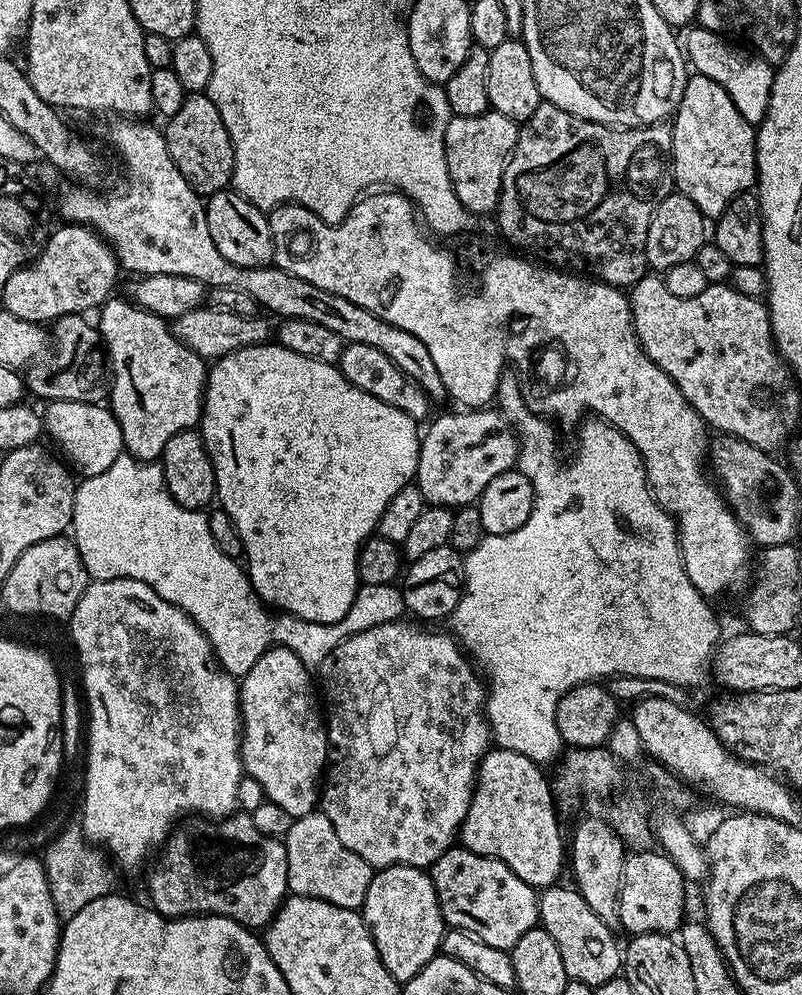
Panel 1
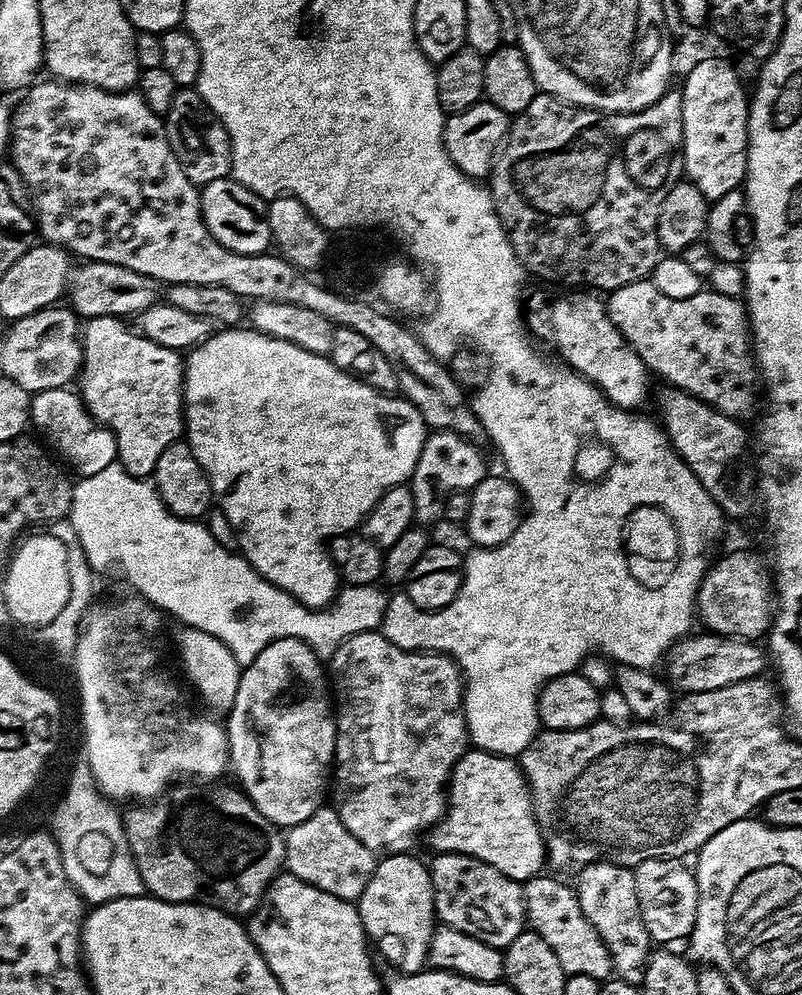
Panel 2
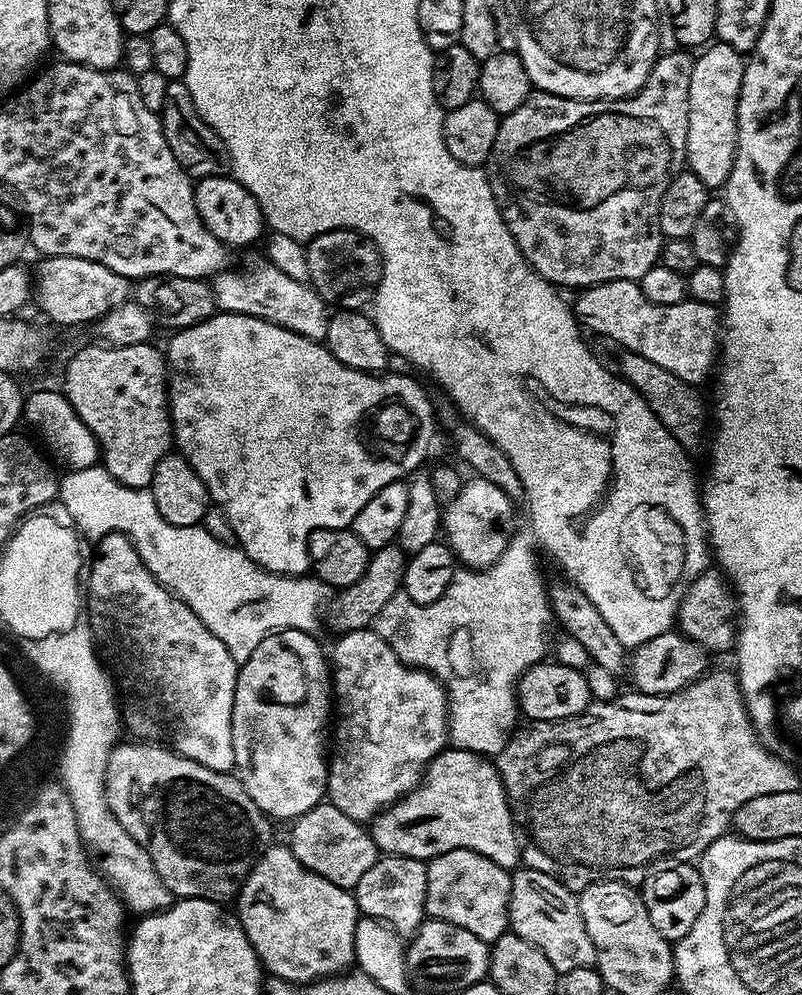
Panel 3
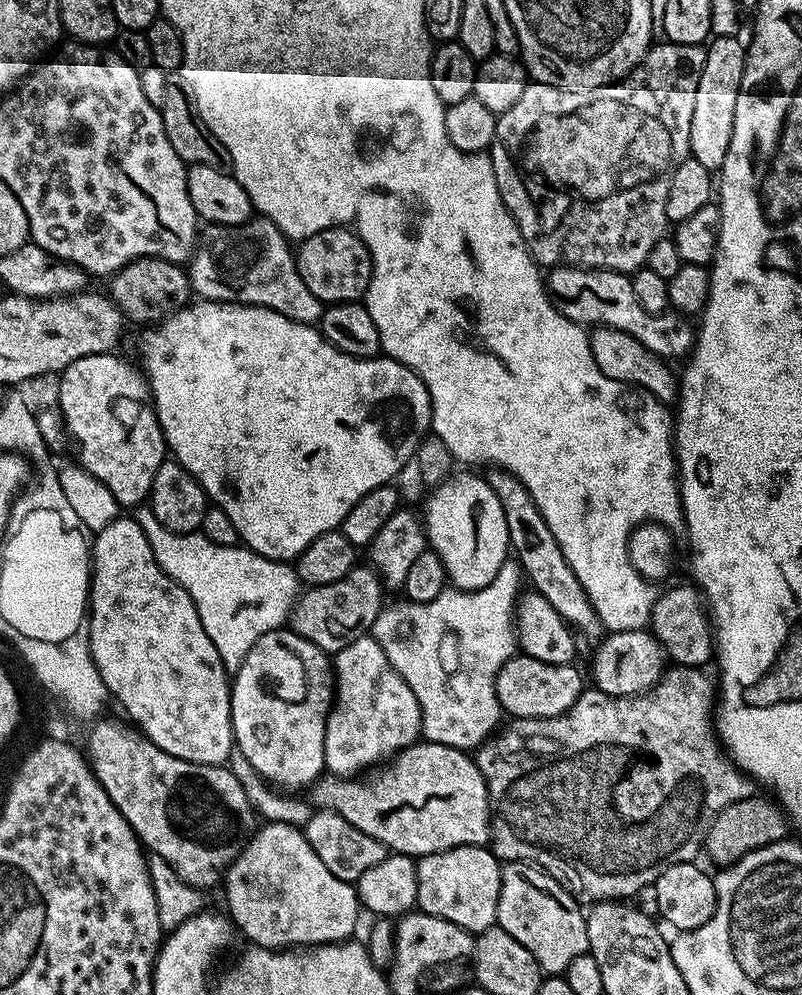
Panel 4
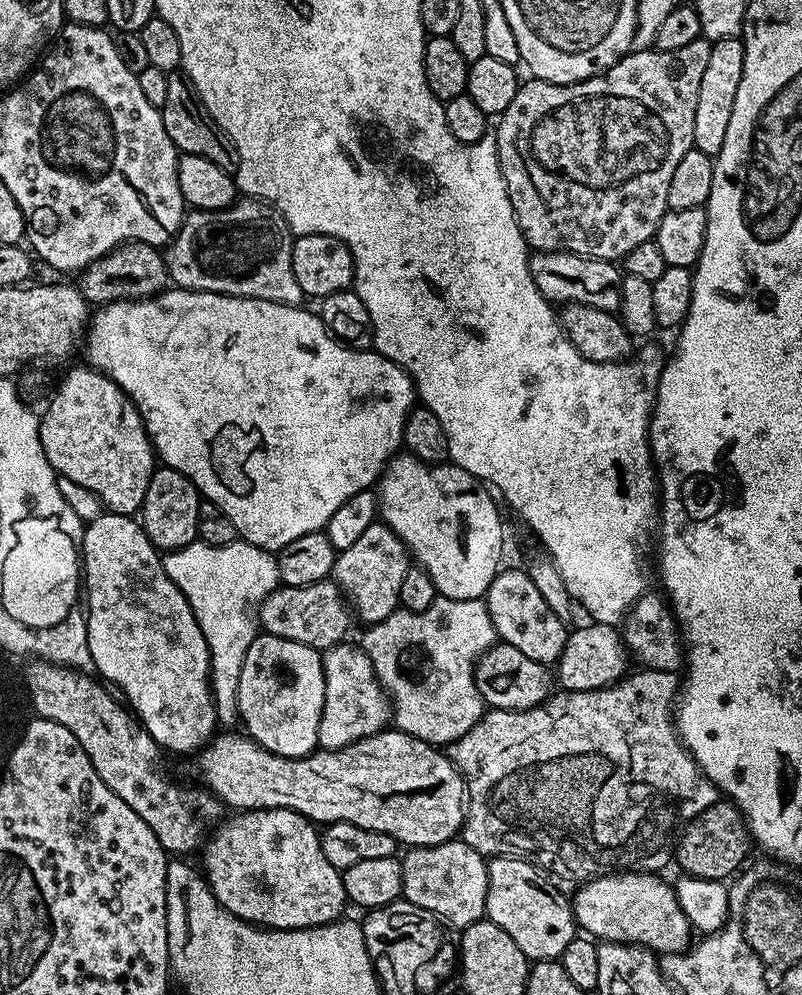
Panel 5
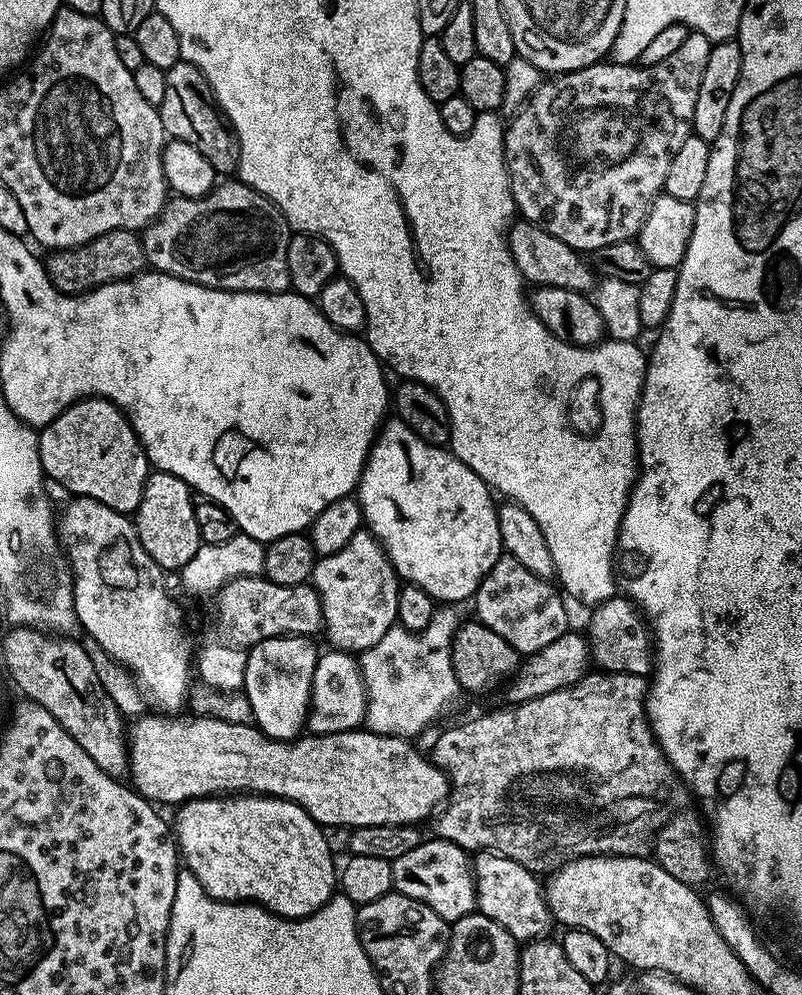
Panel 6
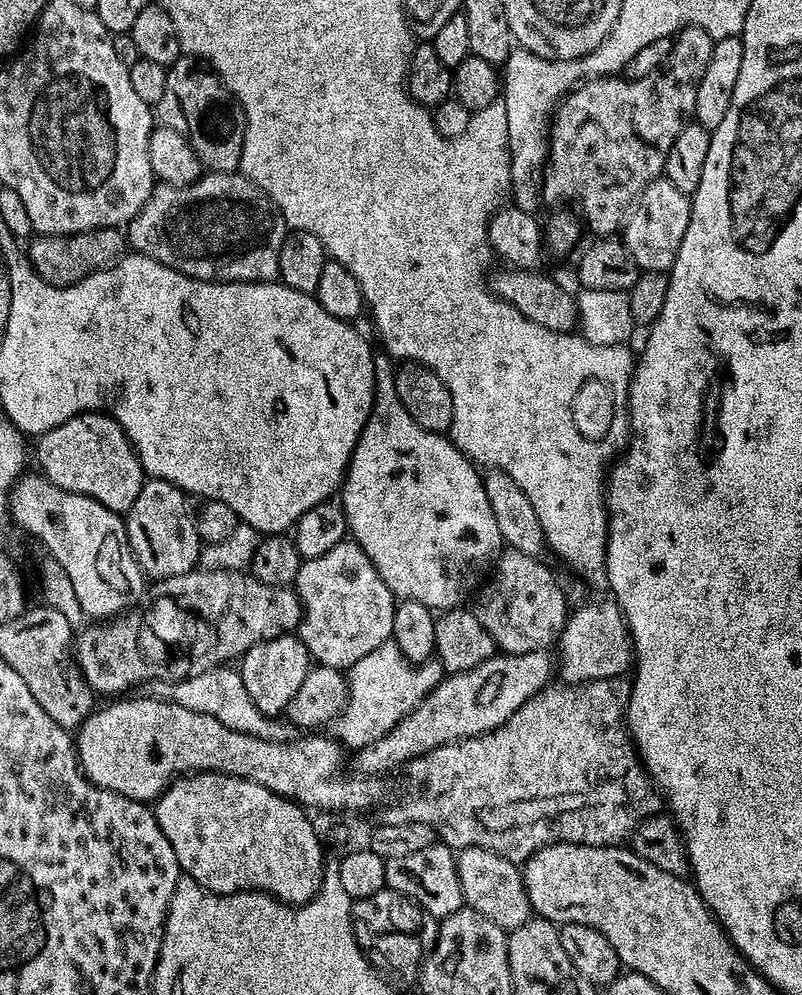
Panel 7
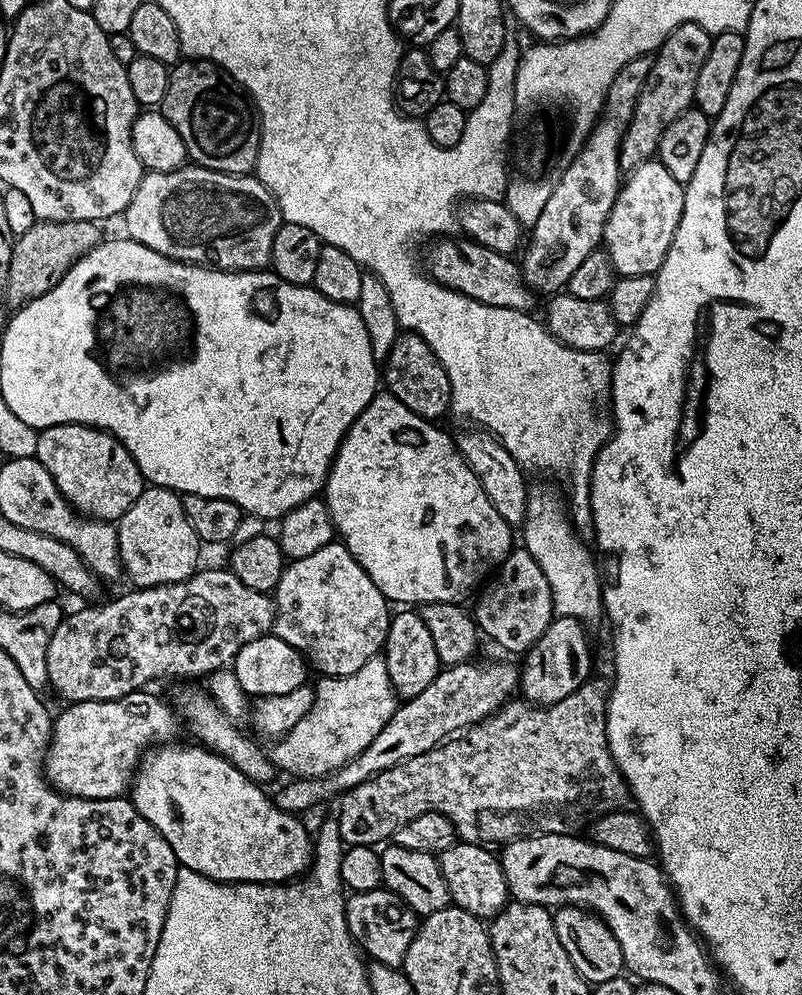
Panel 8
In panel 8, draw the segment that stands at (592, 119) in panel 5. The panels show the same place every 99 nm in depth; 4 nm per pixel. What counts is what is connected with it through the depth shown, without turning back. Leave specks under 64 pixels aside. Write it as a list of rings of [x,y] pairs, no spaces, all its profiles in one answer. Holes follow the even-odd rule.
[[[686,22],[664,39],[664,45],[655,53],[650,78],[646,78],[646,86],[642,86],[632,120],[624,131],[624,141],[620,143],[621,169],[631,170],[653,159],[670,122],[693,107],[694,82],[698,82],[698,70],[702,70],[702,62],[706,62],[706,54],[710,54],[712,37],[713,33],[707,32],[702,26]]]

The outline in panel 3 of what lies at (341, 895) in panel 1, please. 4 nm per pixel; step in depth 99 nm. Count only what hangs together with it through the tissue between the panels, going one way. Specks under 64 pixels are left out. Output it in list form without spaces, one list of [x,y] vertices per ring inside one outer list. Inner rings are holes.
[[[330,802],[314,806],[306,814],[291,821],[290,828],[292,853],[307,868],[314,870],[314,874],[322,874],[322,878],[334,882],[334,886],[355,889],[358,878],[362,878],[362,874],[366,874],[366,870],[370,870],[370,866],[374,866],[378,859],[378,849],[372,841],[371,831],[361,821],[342,814],[342,810]]]

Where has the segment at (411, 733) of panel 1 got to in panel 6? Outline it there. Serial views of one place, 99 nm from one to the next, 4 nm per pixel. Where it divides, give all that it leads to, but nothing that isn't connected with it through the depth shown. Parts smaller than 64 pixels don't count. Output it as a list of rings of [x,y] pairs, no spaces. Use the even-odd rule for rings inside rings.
[[[339,650],[321,651],[314,666],[312,704],[308,708],[307,731],[313,736],[338,734],[359,729],[368,709],[368,695],[360,673],[360,661],[353,653]]]

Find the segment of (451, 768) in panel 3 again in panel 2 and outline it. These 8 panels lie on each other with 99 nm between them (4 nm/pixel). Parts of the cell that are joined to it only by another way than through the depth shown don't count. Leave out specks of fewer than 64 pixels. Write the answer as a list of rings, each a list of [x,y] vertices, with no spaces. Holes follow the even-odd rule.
[[[479,750],[465,751],[464,755],[452,767],[452,779],[446,789],[446,811],[444,817],[433,824],[426,840],[432,850],[451,850],[466,854],[502,870],[506,878],[527,882],[533,876],[539,876],[546,868],[544,835],[532,809],[532,793],[528,791],[528,780],[519,763],[513,757],[499,756],[493,752]]]

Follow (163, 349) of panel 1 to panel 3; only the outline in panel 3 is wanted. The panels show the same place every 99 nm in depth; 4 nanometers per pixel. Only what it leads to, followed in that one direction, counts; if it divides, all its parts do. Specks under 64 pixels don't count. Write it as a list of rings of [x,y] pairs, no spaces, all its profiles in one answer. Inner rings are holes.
[[[152,342],[121,348],[96,344],[78,349],[69,358],[64,368],[62,391],[68,397],[70,406],[74,406],[78,418],[82,418],[90,434],[94,434],[100,447],[102,467],[126,486],[148,488],[154,478],[154,466],[158,466],[160,459],[168,455],[174,444],[168,411],[169,373],[166,371],[165,353],[161,349],[159,352]]]

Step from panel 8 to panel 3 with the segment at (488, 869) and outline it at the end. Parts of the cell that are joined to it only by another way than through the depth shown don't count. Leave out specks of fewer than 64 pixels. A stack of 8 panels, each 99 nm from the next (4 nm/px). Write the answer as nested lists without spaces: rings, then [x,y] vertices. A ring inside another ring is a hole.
[[[520,866],[512,872],[508,927],[518,938],[530,942],[530,946],[538,946],[557,974],[578,970],[578,966],[591,968],[596,963],[594,942],[590,942],[590,934],[586,934],[577,893],[568,888],[571,887],[560,877],[542,870]]]

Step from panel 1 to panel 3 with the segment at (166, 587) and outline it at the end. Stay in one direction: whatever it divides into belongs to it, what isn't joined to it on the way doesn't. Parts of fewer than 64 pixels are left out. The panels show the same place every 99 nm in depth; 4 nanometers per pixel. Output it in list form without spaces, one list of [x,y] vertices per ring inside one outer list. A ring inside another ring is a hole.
[[[97,466],[77,472],[65,471],[60,476],[58,500],[85,541],[98,542],[111,532],[121,532],[131,538],[146,570],[150,570],[157,582],[169,588],[178,599],[186,602],[186,606],[190,606],[194,614],[198,614],[206,630],[210,630],[210,634],[214,634],[214,638],[218,638],[218,642],[222,642],[222,646],[230,650],[230,658],[234,658],[237,665],[245,664],[250,654],[258,650],[258,642],[262,642],[262,638],[266,638],[271,632],[281,632],[282,629],[289,628],[316,634],[319,633],[320,624],[322,628],[322,609],[330,596],[328,585],[312,574],[280,576],[277,572],[268,572],[255,564],[244,553],[243,548],[236,544],[218,542],[218,538],[214,538],[214,534],[210,534],[202,526],[174,526],[166,522],[166,518],[158,514],[158,506],[148,488],[126,486],[118,482],[105,468]]]

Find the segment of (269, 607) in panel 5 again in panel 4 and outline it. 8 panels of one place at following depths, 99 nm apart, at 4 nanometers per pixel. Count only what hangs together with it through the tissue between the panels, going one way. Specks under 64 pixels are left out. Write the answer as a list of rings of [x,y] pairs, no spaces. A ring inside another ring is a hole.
[[[357,566],[348,571],[348,575],[338,582],[329,584],[313,584],[301,591],[292,605],[290,628],[314,642],[324,652],[335,654],[350,646],[358,638],[371,633],[374,622],[385,607],[386,589],[376,569],[371,566]]]

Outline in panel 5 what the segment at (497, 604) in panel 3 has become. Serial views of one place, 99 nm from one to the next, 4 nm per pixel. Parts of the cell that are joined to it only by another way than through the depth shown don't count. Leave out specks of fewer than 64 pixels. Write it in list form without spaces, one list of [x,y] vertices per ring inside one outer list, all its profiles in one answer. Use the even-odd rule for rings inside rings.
[[[437,595],[435,602],[426,610],[411,612],[409,608],[399,607],[396,611],[390,613],[385,620],[377,624],[369,624],[363,631],[364,641],[362,641],[362,647],[364,653],[370,658],[376,677],[380,679],[380,685],[384,687],[384,691],[388,693],[391,703],[394,705],[394,724],[399,731],[410,734],[414,738],[422,738],[427,744],[433,746],[447,746],[453,744],[458,738],[462,738],[462,734],[466,734],[466,730],[473,728],[484,717],[486,705],[476,685],[476,662],[485,650],[497,643],[498,637],[494,622],[491,621],[491,616],[483,599],[455,600],[454,598]]]

